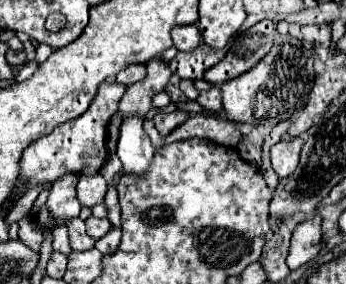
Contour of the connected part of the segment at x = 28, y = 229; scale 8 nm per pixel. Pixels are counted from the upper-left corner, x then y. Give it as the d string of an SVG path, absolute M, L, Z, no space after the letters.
M26 217L26 219L22 219L22 221L20 221L20 231L18 231L18 237L20 237L20 241L24 241L30 249L40 251L42 233L34 229L34 225L30 223L30 217Z

